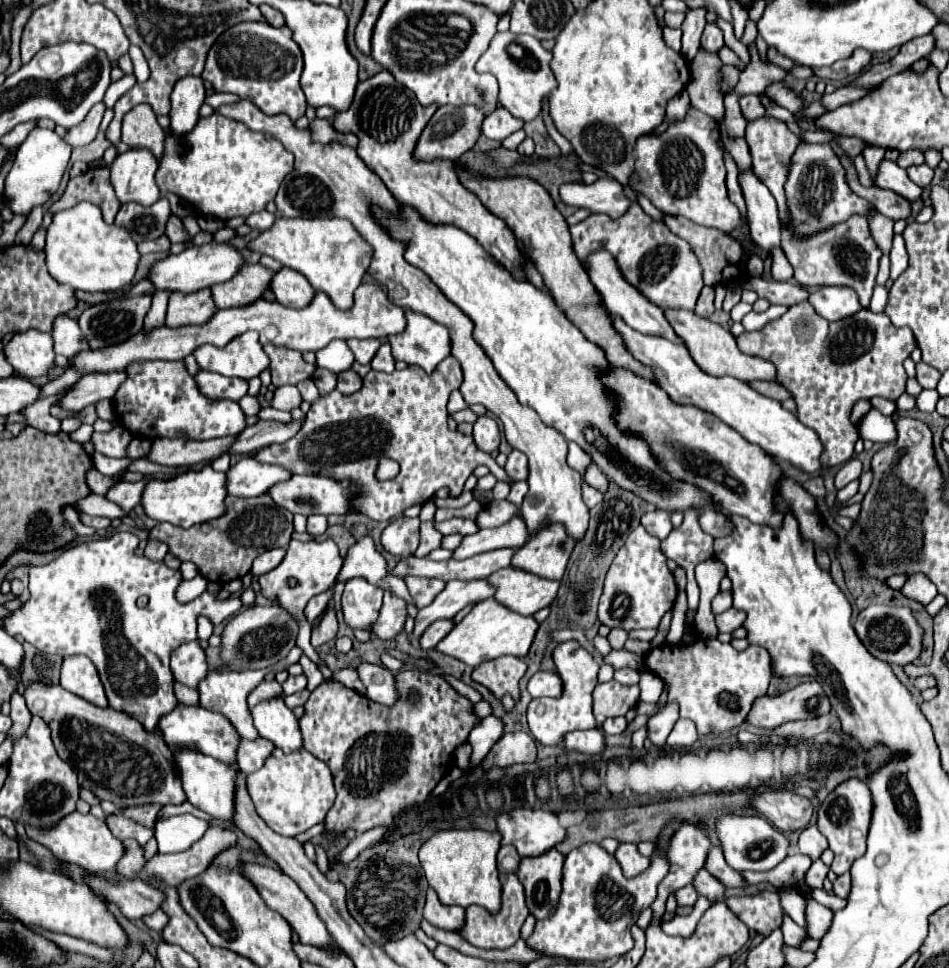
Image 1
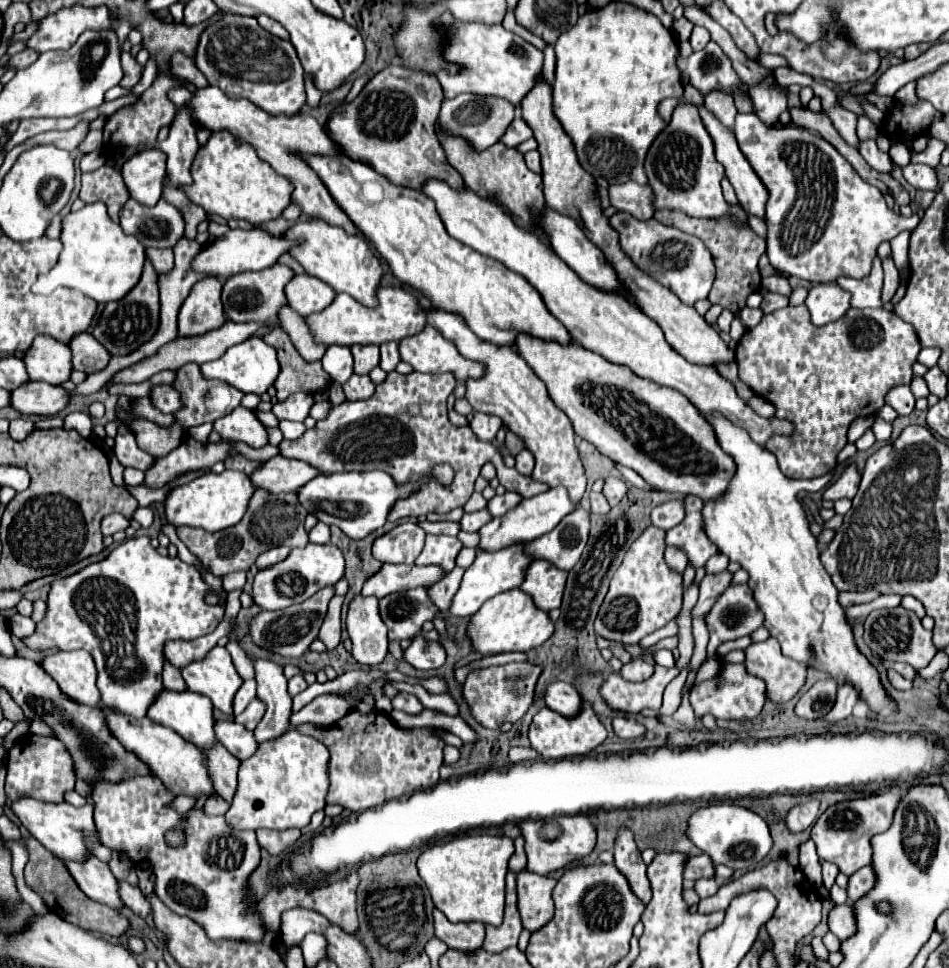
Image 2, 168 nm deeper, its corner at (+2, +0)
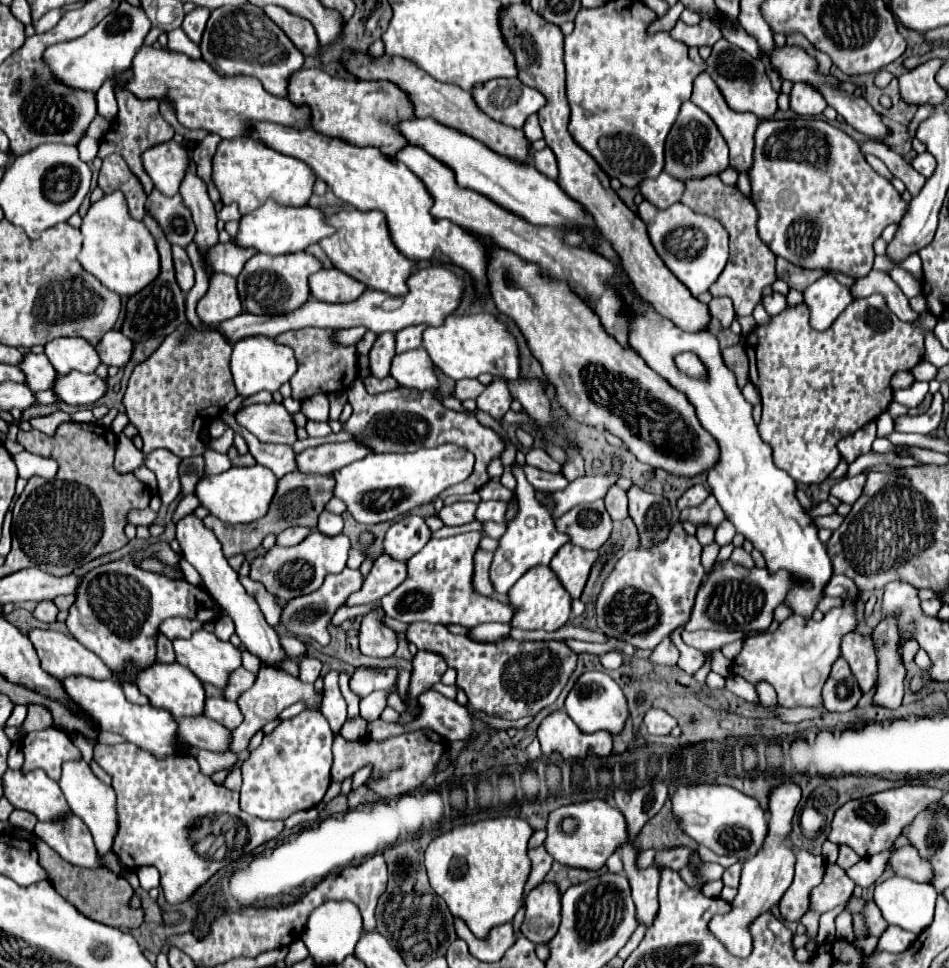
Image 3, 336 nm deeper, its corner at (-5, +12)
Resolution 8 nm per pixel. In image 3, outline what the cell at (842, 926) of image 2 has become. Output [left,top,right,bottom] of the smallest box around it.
[864,901,888,937]

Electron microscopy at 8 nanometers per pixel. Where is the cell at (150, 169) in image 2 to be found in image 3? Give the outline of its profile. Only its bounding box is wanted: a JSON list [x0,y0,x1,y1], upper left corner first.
[142,139,192,195]

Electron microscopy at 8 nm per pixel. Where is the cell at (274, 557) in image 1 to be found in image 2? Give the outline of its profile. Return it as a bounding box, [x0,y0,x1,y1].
[255,547,291,569]

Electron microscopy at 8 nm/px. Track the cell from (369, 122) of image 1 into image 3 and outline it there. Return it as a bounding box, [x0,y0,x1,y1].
[288,69,414,157]

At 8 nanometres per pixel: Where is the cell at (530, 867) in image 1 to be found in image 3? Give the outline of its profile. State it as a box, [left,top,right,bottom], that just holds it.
[522,883,560,945]

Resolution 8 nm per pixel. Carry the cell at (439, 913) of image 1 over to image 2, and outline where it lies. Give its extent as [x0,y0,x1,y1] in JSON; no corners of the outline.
[433,909,485,951]

